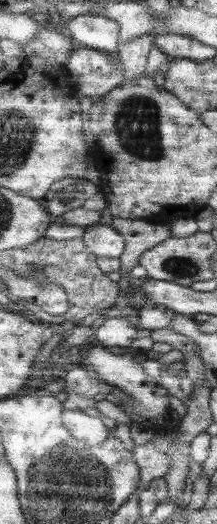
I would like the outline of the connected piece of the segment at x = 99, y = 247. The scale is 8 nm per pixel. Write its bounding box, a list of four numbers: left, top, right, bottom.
[82,222,126,258]

